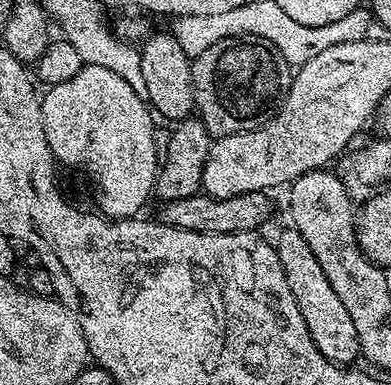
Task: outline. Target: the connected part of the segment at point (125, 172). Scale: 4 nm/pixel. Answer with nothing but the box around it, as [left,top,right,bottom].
[40,65,158,220]

